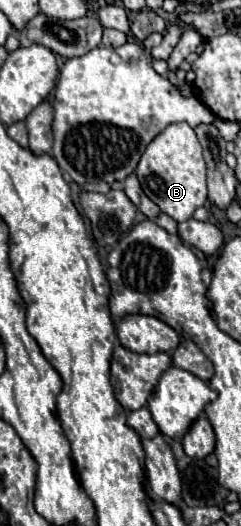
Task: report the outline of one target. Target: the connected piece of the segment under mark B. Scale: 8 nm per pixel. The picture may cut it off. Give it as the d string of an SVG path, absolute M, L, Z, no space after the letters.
M169 124L161 134L157 134L151 144L145 148L139 164L137 178L143 192L169 214L173 220L189 220L195 208L207 202L207 184L205 184L205 160L201 154L201 144L197 142L195 130L185 124Z

